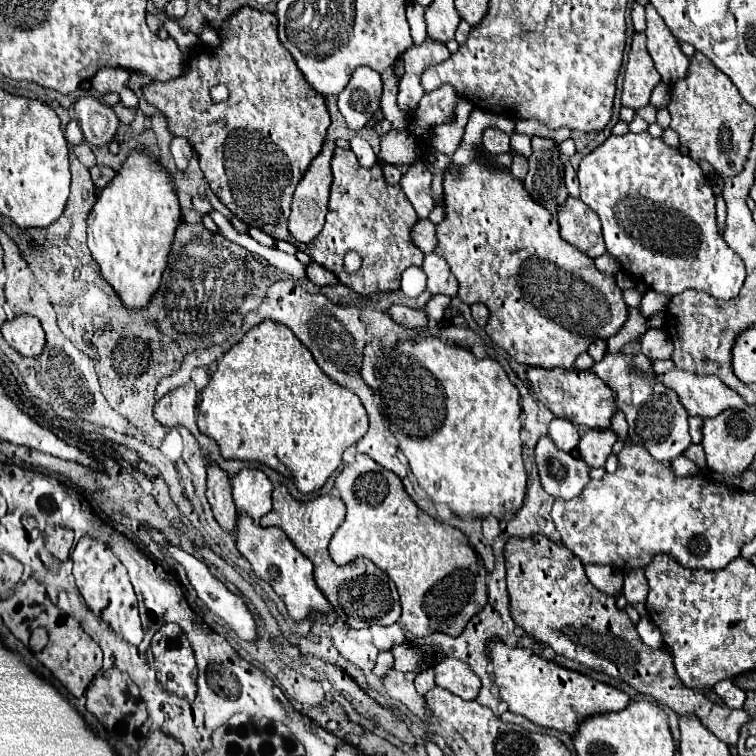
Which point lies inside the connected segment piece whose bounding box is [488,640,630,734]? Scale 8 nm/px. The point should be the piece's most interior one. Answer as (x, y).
(550, 696)

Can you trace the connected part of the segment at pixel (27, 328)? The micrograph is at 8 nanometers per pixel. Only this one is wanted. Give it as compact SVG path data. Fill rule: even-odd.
M14 316L2 324L4 340L24 356L40 356L44 348L44 330L36 316Z

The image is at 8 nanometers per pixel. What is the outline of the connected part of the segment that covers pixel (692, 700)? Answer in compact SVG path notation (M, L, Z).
M540 534L528 538L512 536L504 548L504 560L512 618L536 642L548 644L560 656L628 682L638 692L646 692L680 716L698 716L702 724L726 744L738 742L740 728L748 724L752 716L742 708L732 710L726 704L716 704L700 690L684 686L676 676L670 654L662 648L654 650L640 640L628 614L616 608L616 598L590 584L580 558L572 556L568 548Z

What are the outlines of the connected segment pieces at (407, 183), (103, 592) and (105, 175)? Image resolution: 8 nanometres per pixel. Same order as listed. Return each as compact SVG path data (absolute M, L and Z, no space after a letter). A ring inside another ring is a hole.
M418 160L408 168L408 172L402 176L400 184L402 184L408 200L412 202L416 214L420 218L428 218L430 210L436 206L436 202L432 198L432 188L430 188L430 184L432 184L430 170Z
M82 536L78 544L74 546L70 558L74 560L74 578L80 594L84 596L88 608L100 616L106 624L112 626L116 634L120 634L124 640L128 640L132 646L138 646L142 642L142 626L138 616L138 600L134 594L134 588L128 580L128 572L124 564L112 554L112 550L90 536Z
M92 166L90 176L92 176L92 182L96 184L96 190L102 190L114 178L114 170L108 166Z

